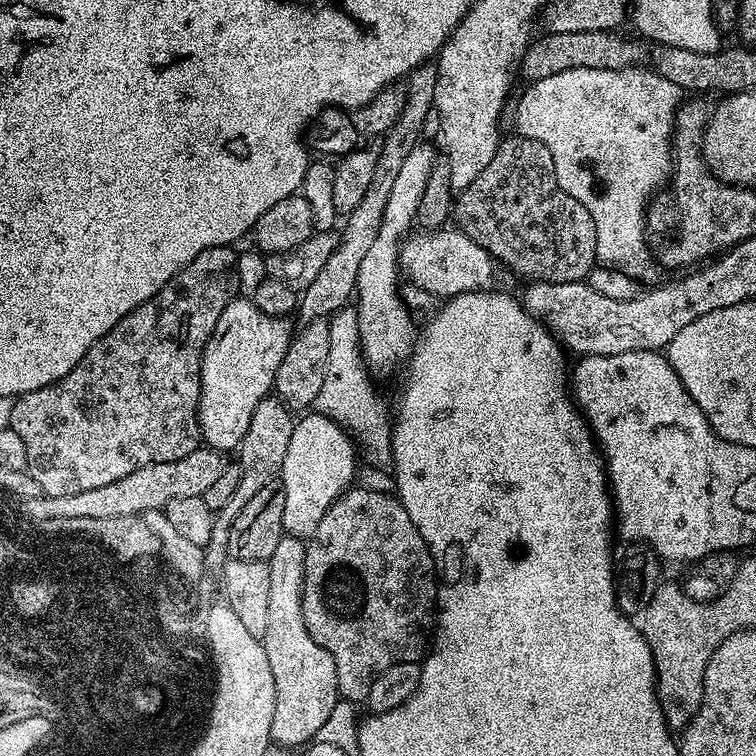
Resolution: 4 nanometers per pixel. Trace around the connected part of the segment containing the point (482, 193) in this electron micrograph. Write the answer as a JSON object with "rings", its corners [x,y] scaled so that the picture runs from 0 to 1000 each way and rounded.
{"rings":[[[677,177],[677,181],[663,184],[659,198],[653,204],[653,209],[648,209],[648,220],[643,220],[643,225],[638,225],[638,230],[632,230],[632,235],[627,235],[627,241],[622,241],[622,246],[607,250],[606,258],[601,265],[601,291],[610,307],[615,307],[622,315],[627,315],[627,320],[632,320],[632,325],[638,325],[638,331],[643,331],[651,339],[651,343],[667,349],[677,360],[684,360],[688,365],[694,365],[694,372],[713,373],[717,376],[765,376],[779,369],[783,354],[790,353],[788,347],[788,306],[786,304],[786,288],[780,288],[780,278],[775,278],[775,272],[770,272],[770,267],[754,262],[754,257],[749,257],[749,251],[743,251],[743,246],[735,234],[733,225],[733,209],[728,204],[728,198],[722,198],[722,193],[717,193],[717,188],[712,188],[706,183],[696,183],[687,177]]]}

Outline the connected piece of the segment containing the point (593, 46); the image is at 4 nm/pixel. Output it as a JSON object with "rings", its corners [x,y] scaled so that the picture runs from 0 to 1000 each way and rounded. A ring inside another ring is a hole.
{"rings":[[[813,41],[780,44],[730,44],[705,52],[698,60],[693,75],[688,78],[685,95],[694,101],[694,107],[708,108],[717,103],[733,103],[749,93],[779,90],[780,93],[823,93],[856,86],[858,60],[851,52],[835,53],[833,49],[815,48]]]}

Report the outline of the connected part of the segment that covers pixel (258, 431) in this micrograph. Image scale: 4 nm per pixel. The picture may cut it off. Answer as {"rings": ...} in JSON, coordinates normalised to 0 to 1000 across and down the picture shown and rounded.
{"rings":[[[353,524],[341,534],[339,544],[332,550],[331,567],[325,569],[325,578],[321,579],[315,594],[315,602],[317,602],[315,647],[310,648],[304,663],[284,679],[282,705],[271,725],[274,742],[291,746],[300,739],[303,698],[308,693],[310,685],[320,677],[325,665],[331,664],[331,660],[336,659],[348,643],[369,631],[373,612],[377,611],[380,591],[384,590],[384,575],[388,574],[389,561],[388,546],[380,541],[369,525]]]}

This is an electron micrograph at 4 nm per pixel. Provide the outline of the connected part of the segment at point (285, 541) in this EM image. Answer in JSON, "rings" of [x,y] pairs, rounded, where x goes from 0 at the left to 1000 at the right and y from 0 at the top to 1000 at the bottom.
{"rings":[[[377,706],[368,717],[362,733],[353,741],[357,749],[357,812],[349,840],[349,858],[357,870],[357,892],[362,892],[362,955],[357,955],[358,983],[370,985],[377,992],[396,991],[423,972],[437,942],[447,927],[444,913],[444,888],[442,870],[415,844],[410,844],[410,833],[405,833],[405,823],[399,817],[399,780],[402,779],[402,755],[405,754],[405,720],[398,710]]]}

